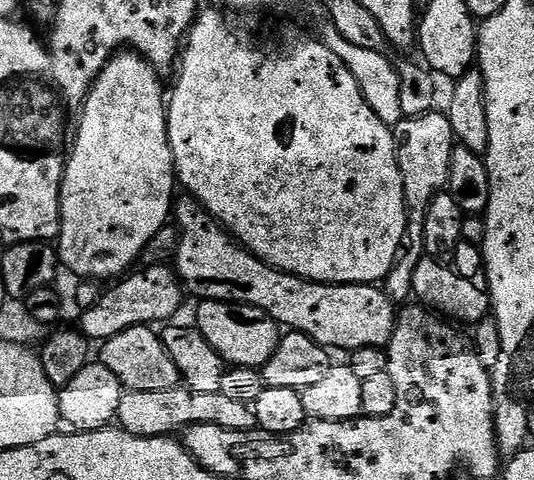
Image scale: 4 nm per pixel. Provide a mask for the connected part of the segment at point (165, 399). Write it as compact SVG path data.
M187 386L157 392L124 390L120 393L115 423L138 438L171 437L185 428L199 424L222 426L222 430L231 432L251 432L256 428L256 409L246 402L226 398L226 394L221 392L202 394Z

